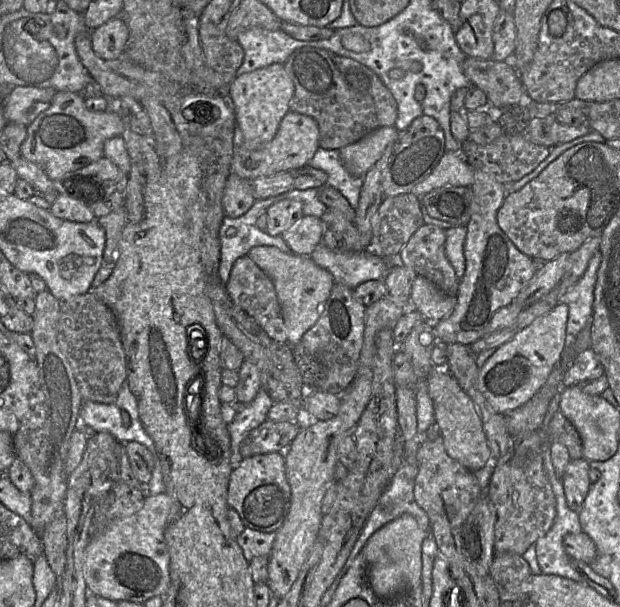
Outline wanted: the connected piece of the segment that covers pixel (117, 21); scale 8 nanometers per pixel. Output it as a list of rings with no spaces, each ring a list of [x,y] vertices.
[[[120,16],[109,19],[90,32],[94,53],[106,60],[122,57],[128,38],[129,28]]]

